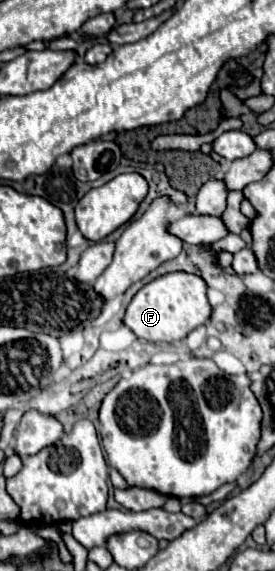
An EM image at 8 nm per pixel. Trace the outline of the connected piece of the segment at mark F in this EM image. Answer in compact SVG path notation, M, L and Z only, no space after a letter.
M168 273L148 285L144 285L126 309L124 323L140 337L152 343L172 343L186 337L198 325L204 325L212 315L212 307L206 299L206 283L198 275Z

